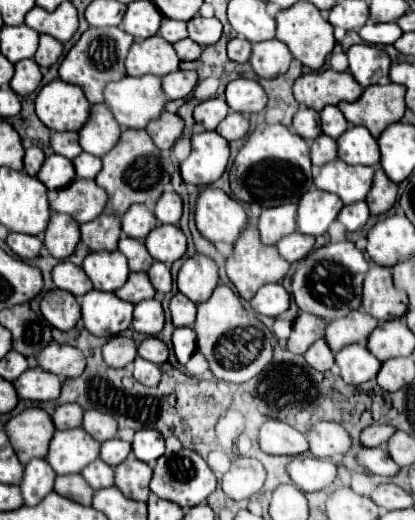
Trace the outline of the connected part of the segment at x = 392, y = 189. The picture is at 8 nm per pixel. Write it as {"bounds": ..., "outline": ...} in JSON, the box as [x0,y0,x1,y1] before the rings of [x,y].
{"bounds":[365,165,397,215],"outline":[[[375,165],[373,185],[371,185],[371,191],[367,193],[365,203],[369,205],[373,215],[381,215],[393,207],[395,199],[397,199],[397,185],[391,179],[387,179],[381,165]]]}

